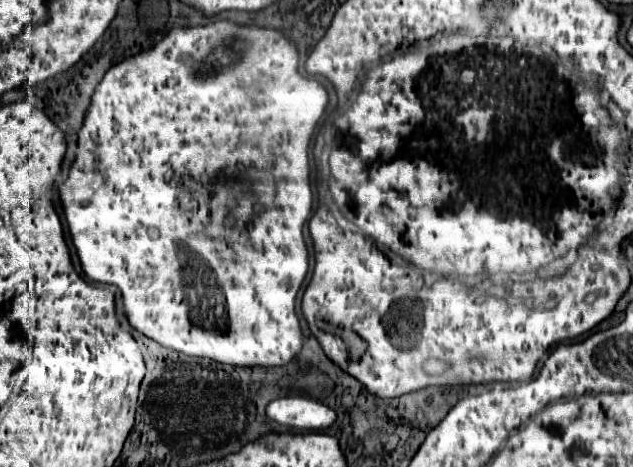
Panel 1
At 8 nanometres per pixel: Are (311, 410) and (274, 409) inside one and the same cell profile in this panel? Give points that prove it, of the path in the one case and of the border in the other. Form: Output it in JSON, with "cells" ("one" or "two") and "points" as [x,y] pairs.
{"cells":"one","points":[[307,406],[297,408]]}

